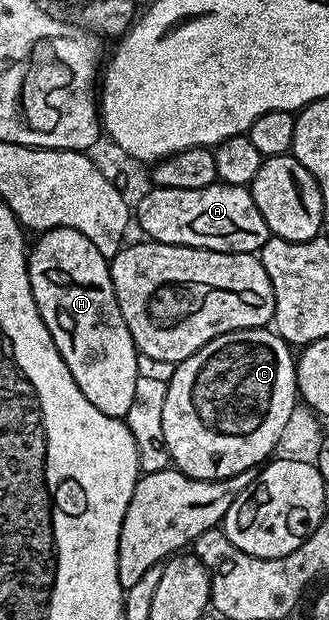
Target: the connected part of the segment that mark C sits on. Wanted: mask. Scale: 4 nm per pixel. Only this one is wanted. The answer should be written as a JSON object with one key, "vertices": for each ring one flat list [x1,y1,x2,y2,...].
{"vertices":[[263,327,261,329,241,329,220,335,208,343,204,343,204,347,200,347,200,351,196,351,188,359,177,362,173,366,174,374,166,381,166,398,164,399,164,443,170,452,173,468,192,479,204,479,205,481,223,481,240,475,240,471,258,469,273,454,284,427,287,426,288,417,300,401,298,380,294,370,296,357,293,352,291,354,290,352,292,352,291,346,283,337,279,337,273,328]]}

